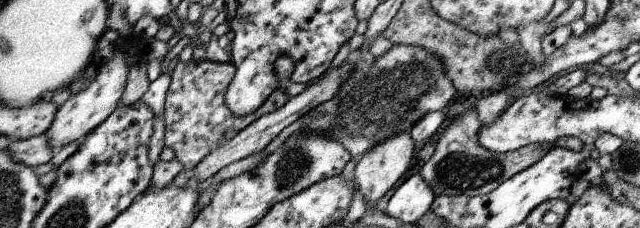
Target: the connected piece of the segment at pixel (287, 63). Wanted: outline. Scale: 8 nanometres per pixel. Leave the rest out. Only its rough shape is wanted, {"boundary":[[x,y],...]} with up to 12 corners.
{"boundary":[[207,59],[179,62],[163,108],[165,146],[185,171],[290,100],[293,60],[247,116],[225,92],[237,72]]}

